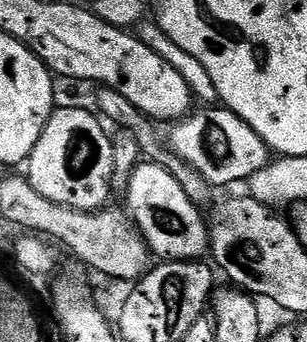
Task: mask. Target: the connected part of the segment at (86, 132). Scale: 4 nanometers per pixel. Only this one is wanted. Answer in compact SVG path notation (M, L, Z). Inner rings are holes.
M59 106L55 109L50 115L48 125L44 125L44 133L40 133L40 141L36 141L36 149L32 149L29 159L24 164L24 174L30 180L32 189L36 189L36 193L48 197L48 201L56 201L56 205L68 205L81 211L103 210L109 204L106 202L112 197L111 132L102 128L103 120L91 111L85 111L82 107Z

